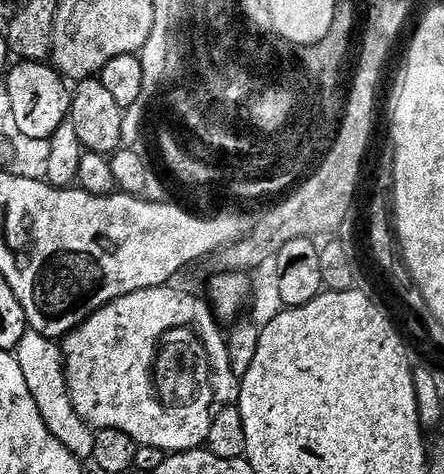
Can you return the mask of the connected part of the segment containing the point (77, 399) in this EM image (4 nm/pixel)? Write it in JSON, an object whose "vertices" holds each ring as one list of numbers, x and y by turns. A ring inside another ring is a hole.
{"vertices":[[165,285,162,287,147,287,146,289,142,289,141,291,135,291,134,293,130,293,129,295,123,295,122,297,118,297,112,303,107,303,105,307,99,307,90,318,86,320,85,323,80,324,80,326,75,327,69,335,64,336,62,340,62,350,64,352,64,369,68,376,68,392,70,393,70,397,74,401,74,409,78,413,78,417,82,417,88,423,88,426,93,429,116,429,121,430,122,433,126,433,133,439,133,441,139,445,141,448,144,447,153,447,156,451,164,451,163,453,179,453,181,451,195,451,198,448,201,448,204,444,207,444,208,434,210,433,210,425,212,424,212,417,214,414,213,409,219,408,221,405,227,404,229,402,228,399,233,398,234,392,238,387,238,378,231,371,230,367,230,355,227,352,228,340,226,338,225,332,222,330,221,324,217,322,215,315,213,315,213,308,209,306,207,302,203,299,200,300,196,295,187,295,184,291,179,291,176,288,176,285],[174,323,180,323,180,331,182,333,188,333,188,331,194,331,196,333,196,343,200,345,200,349,202,349,202,355,204,355,204,361,206,361,206,383,208,383,208,399,204,401,202,397,194,397,194,399,168,399,168,397,164,397,164,393,162,393,162,389,160,389,160,385,156,385,156,381,154,381,154,341,158,339,158,347,160,347,160,351,158,351,158,355,162,353,162,343,164,343,164,337,166,335,160,335,166,327,170,327,170,325,174,325]]}

